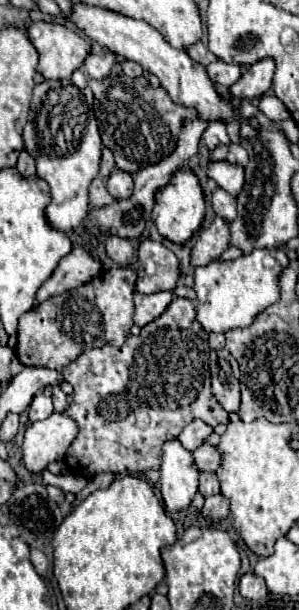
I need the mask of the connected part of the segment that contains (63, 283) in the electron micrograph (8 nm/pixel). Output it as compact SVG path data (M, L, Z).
M75 247L53 271L53 275L39 287L33 307L39 307L45 299L61 295L73 287L89 283L101 273L101 263L95 261L85 247Z

